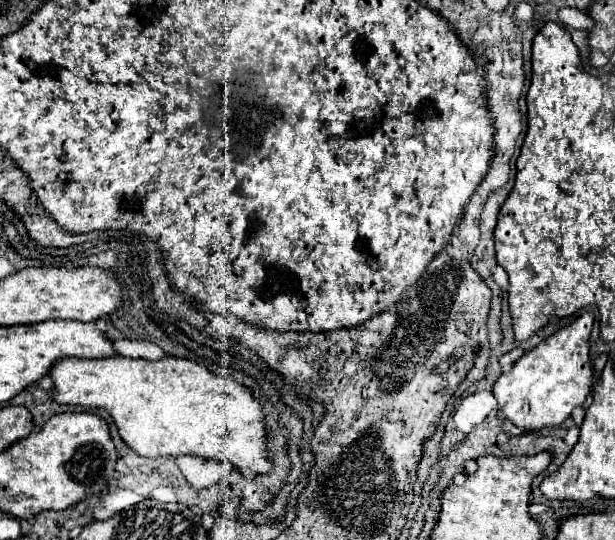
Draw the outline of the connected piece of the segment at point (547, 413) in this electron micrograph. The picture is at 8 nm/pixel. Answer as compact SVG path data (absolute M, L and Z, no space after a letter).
M584 310L572 324L542 340L534 350L524 354L510 372L494 384L494 396L502 414L524 430L558 426L570 418L576 406L582 406L592 390L594 368L590 362L590 332L594 314Z

